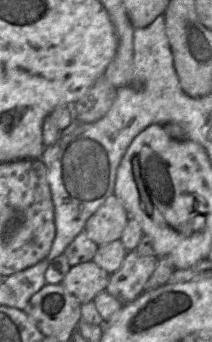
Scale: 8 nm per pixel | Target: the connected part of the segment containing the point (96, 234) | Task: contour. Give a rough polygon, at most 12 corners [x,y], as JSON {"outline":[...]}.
{"outline":[[113,193],[87,220],[98,246],[120,240],[130,217]]}

